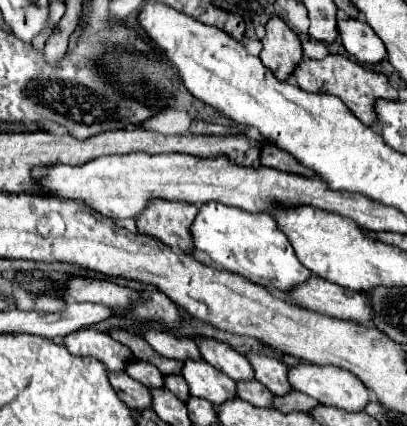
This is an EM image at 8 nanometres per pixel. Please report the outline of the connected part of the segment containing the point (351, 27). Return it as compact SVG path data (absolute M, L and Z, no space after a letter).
M358 18L338 20L338 32L344 48L358 62L376 64L386 58L386 48L382 40L376 36L376 32L368 26L368 22Z

